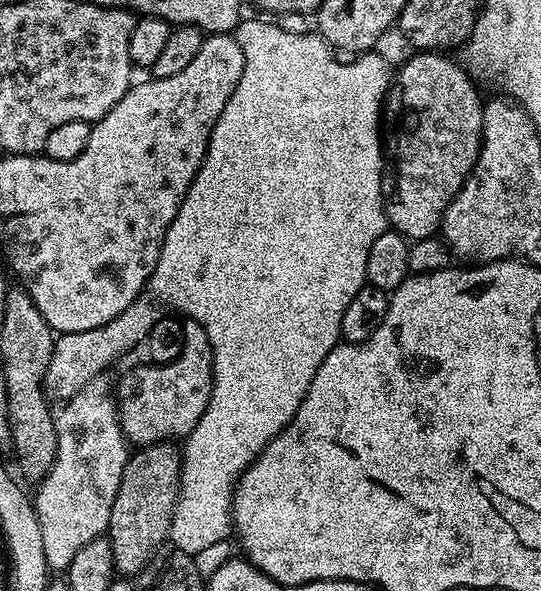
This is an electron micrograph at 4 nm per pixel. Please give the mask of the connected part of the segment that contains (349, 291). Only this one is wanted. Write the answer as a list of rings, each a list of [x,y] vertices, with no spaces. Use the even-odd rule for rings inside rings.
[[[242,19],[241,23],[235,29],[235,39],[237,47],[241,49],[241,59],[243,61],[243,74],[235,86],[235,94],[231,94],[231,102],[227,102],[227,106],[223,110],[223,114],[219,118],[219,122],[215,126],[215,130],[209,139],[209,153],[205,155],[205,161],[201,164],[201,169],[197,171],[197,177],[191,182],[189,192],[185,195],[185,200],[179,206],[179,214],[175,214],[175,222],[171,222],[171,226],[167,230],[167,238],[163,238],[163,250],[159,254],[159,262],[157,269],[153,271],[153,276],[149,279],[147,285],[148,295],[153,295],[155,299],[162,300],[165,304],[170,304],[174,313],[180,314],[182,317],[199,322],[199,326],[203,326],[203,330],[207,330],[207,338],[211,342],[211,350],[213,351],[213,389],[211,390],[211,398],[207,402],[207,410],[203,414],[203,418],[199,418],[199,422],[195,426],[195,430],[191,430],[189,435],[184,437],[183,451],[181,454],[181,489],[177,495],[177,505],[173,511],[173,521],[171,522],[171,530],[169,531],[168,543],[174,548],[183,550],[187,555],[197,558],[200,557],[200,552],[205,552],[208,548],[213,548],[216,544],[224,542],[228,536],[231,536],[231,513],[233,510],[233,489],[237,487],[237,480],[244,472],[251,467],[257,460],[257,455],[265,449],[291,422],[291,418],[299,410],[301,399],[307,394],[307,390],[311,386],[311,378],[315,378],[315,370],[319,370],[319,366],[323,366],[323,358],[327,358],[327,354],[341,340],[341,323],[343,322],[343,310],[347,310],[348,304],[351,303],[351,298],[355,298],[355,294],[359,294],[359,290],[365,287],[367,281],[365,271],[367,270],[367,253],[371,251],[372,244],[375,243],[375,238],[379,238],[379,234],[387,231],[387,217],[385,215],[386,193],[381,193],[381,132],[377,127],[381,124],[381,107],[385,104],[385,91],[388,90],[389,84],[391,88],[391,72],[389,76],[389,68],[385,65],[385,60],[381,56],[376,56],[376,51],[370,50],[364,54],[358,55],[350,64],[344,64],[341,60],[336,60],[334,49],[327,43],[320,34],[316,31],[310,32],[288,32],[285,28],[280,28],[277,24],[264,24],[261,20]]]

